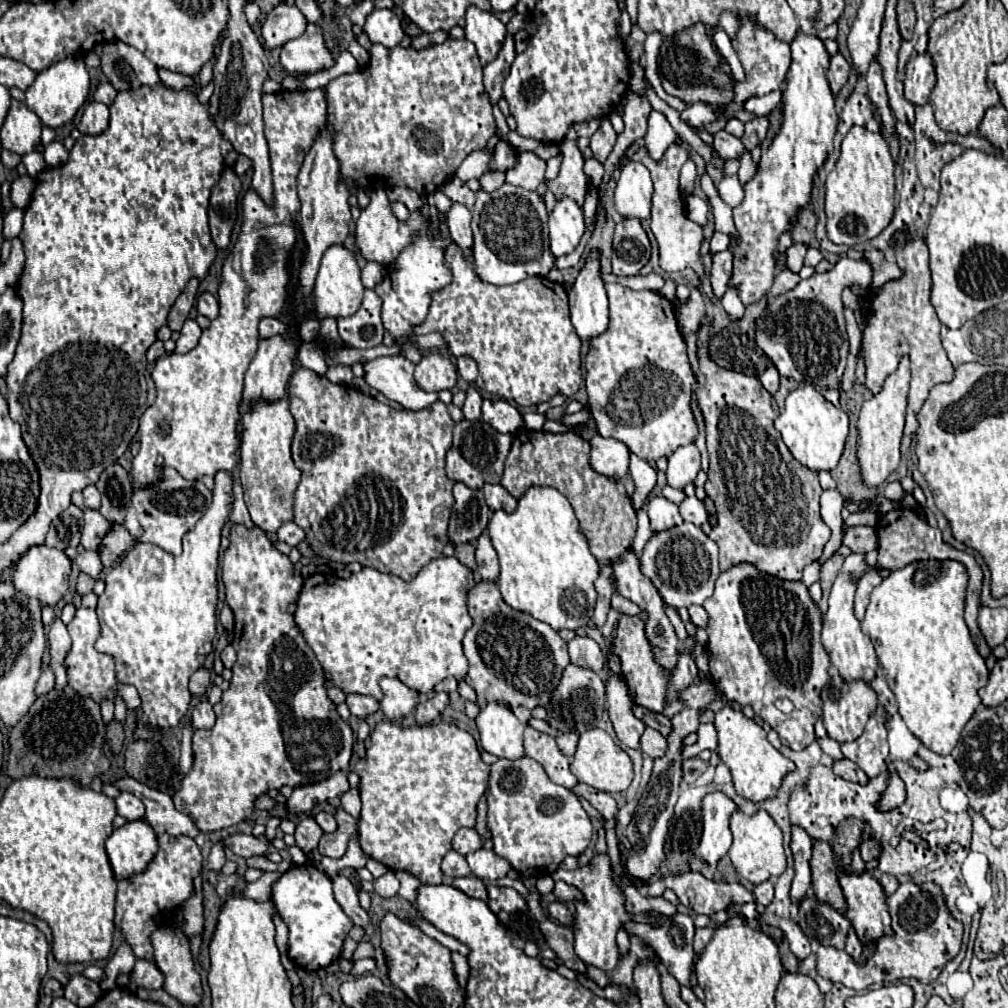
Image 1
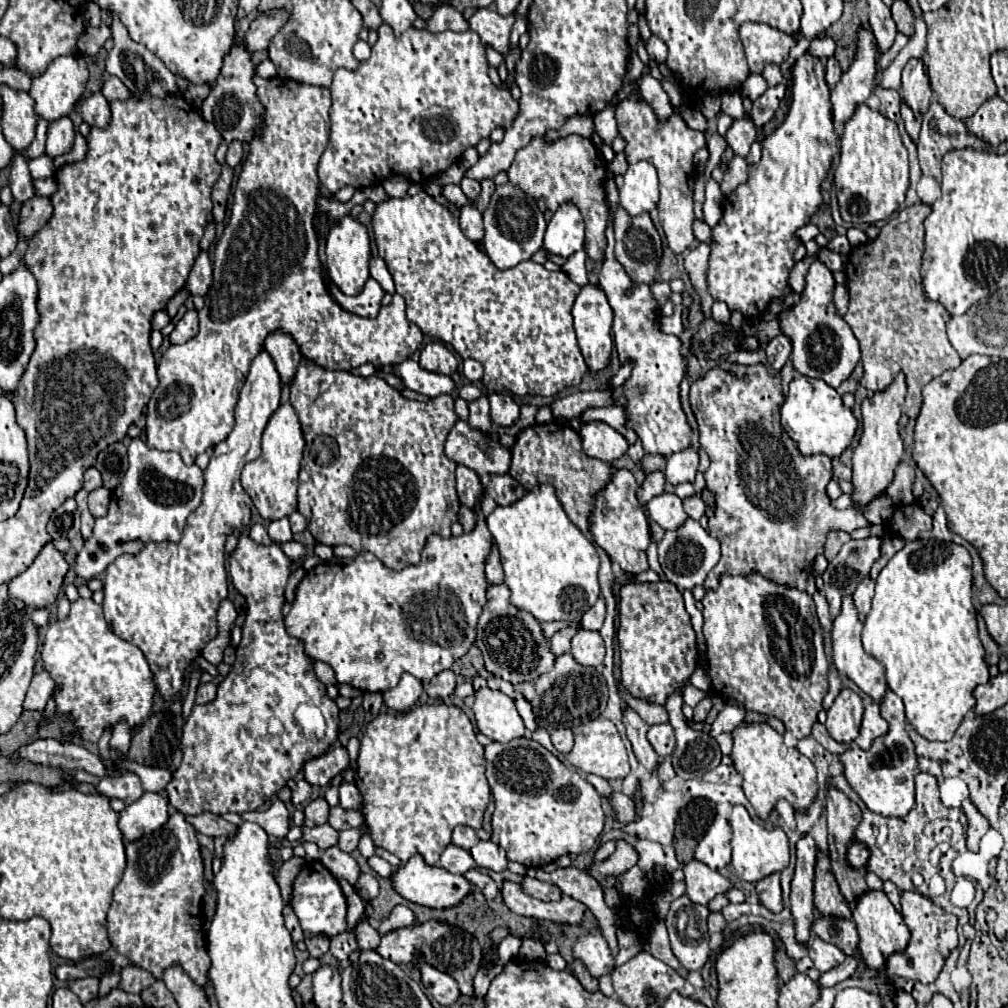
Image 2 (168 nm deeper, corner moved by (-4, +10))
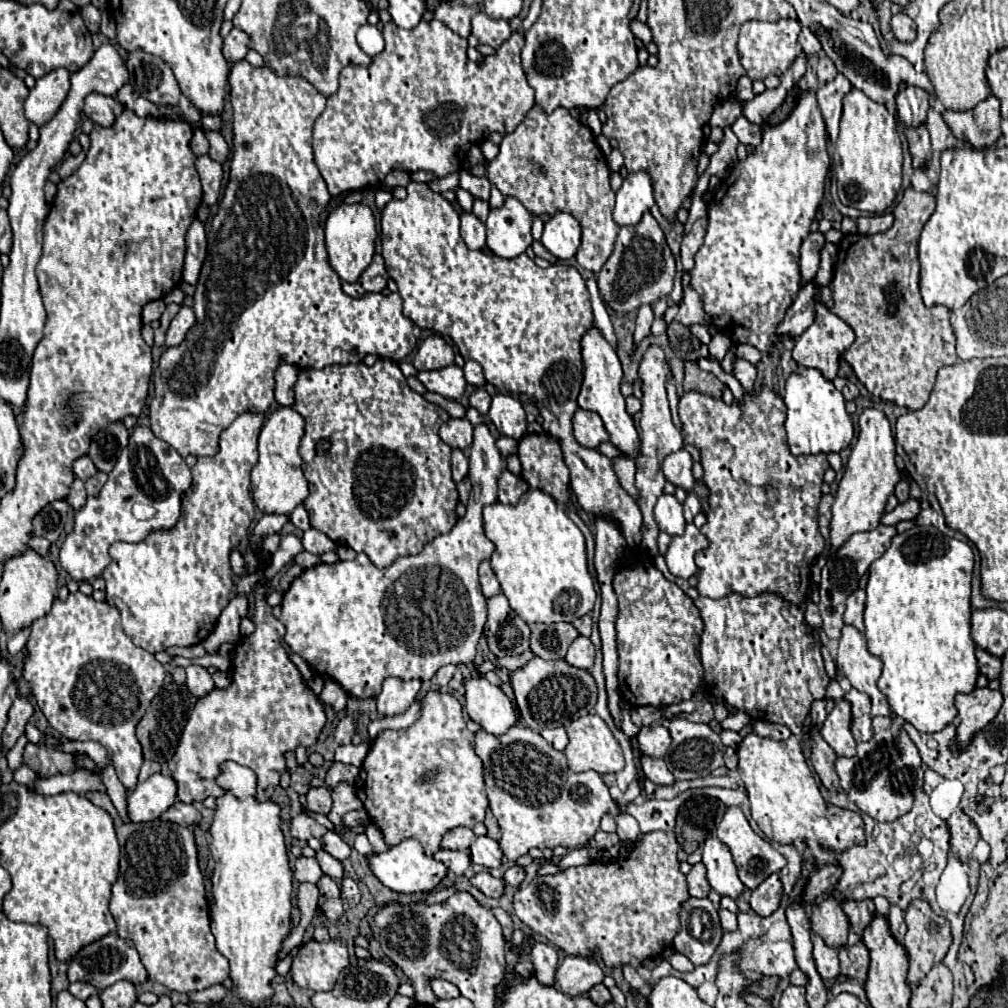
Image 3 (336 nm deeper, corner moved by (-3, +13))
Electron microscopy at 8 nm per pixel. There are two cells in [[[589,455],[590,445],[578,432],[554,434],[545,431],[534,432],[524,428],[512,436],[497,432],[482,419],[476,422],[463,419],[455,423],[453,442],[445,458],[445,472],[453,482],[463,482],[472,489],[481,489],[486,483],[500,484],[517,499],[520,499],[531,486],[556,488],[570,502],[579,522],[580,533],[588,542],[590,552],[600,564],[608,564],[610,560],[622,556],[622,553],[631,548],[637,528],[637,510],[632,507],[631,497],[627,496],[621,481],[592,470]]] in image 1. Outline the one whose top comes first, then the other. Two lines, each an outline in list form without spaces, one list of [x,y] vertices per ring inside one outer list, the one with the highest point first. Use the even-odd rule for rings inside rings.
[[[482,419],[476,422],[460,420],[455,423],[453,442],[446,454],[446,475],[453,482],[463,482],[472,489],[481,489],[486,483],[499,484],[512,442],[512,435],[497,432]]]
[[[524,428],[513,436],[499,484],[517,499],[531,486],[556,488],[570,502],[590,552],[600,564],[608,564],[631,548],[637,528],[637,510],[632,507],[631,497],[627,496],[621,481],[592,470],[589,455],[590,445],[578,432],[554,434]]]

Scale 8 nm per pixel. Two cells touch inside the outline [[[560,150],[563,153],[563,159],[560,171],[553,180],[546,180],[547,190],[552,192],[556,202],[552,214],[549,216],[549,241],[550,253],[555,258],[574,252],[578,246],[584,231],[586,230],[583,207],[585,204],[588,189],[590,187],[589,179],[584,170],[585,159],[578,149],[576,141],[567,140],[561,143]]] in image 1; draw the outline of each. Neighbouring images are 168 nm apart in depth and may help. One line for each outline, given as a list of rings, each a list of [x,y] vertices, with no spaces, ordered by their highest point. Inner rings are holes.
[[[572,139],[562,142],[560,150],[564,157],[560,171],[553,180],[546,180],[547,190],[552,192],[556,200],[567,197],[583,209],[590,187],[584,170],[585,159],[578,149],[577,142]]]
[[[557,200],[549,216],[550,253],[555,258],[574,252],[586,230],[583,209],[574,200]]]

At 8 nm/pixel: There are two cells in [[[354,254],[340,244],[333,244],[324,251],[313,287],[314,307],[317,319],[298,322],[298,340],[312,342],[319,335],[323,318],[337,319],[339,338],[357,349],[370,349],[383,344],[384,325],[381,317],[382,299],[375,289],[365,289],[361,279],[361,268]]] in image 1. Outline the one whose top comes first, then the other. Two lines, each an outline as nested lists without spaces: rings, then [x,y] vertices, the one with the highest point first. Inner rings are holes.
[[[333,244],[324,251],[319,264],[313,287],[314,307],[317,319],[305,319],[298,322],[298,340],[312,342],[319,335],[321,320],[323,318],[342,318],[356,313],[362,305],[365,287],[361,279],[361,268],[358,266],[354,254],[348,248],[340,244]]]
[[[365,289],[362,305],[351,316],[337,318],[339,338],[357,349],[370,349],[383,344],[382,299],[375,289]]]

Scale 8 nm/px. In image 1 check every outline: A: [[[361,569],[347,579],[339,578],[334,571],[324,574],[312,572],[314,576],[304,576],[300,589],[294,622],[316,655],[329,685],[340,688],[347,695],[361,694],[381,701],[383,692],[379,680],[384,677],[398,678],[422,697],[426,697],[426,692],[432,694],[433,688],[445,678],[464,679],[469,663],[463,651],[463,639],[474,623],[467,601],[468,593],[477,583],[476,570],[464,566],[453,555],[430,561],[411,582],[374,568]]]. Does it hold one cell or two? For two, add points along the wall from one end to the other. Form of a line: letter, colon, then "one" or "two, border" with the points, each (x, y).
A: one

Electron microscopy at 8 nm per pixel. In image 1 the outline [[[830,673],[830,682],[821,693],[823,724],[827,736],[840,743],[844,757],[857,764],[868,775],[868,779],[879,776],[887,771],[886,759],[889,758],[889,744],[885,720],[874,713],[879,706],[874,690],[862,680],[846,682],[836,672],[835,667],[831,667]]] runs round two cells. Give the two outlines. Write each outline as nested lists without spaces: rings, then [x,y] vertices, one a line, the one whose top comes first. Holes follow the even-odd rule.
[[[831,667],[830,673],[830,682],[828,682],[821,693],[823,700],[823,724],[826,728],[827,736],[842,745],[845,742],[853,742],[862,735],[870,715],[874,713],[879,705],[874,690],[866,682],[862,682],[862,680],[846,682],[836,672],[835,667]]]
[[[873,713],[862,735],[853,742],[842,743],[841,749],[844,757],[857,764],[868,775],[868,779],[886,772],[889,744],[885,720]]]

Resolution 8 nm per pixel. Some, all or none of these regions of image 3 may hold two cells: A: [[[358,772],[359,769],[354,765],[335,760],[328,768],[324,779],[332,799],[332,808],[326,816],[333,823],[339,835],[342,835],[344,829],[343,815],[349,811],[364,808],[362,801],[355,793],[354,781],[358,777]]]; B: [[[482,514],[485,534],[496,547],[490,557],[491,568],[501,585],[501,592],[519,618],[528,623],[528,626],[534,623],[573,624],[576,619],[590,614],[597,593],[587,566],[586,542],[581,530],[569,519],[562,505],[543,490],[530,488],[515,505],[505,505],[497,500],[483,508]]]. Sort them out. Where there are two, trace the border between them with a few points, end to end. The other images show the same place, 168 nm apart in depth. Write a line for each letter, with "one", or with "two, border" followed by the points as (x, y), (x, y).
A: two, border (353, 784), (340, 780), (332, 790)
B: one

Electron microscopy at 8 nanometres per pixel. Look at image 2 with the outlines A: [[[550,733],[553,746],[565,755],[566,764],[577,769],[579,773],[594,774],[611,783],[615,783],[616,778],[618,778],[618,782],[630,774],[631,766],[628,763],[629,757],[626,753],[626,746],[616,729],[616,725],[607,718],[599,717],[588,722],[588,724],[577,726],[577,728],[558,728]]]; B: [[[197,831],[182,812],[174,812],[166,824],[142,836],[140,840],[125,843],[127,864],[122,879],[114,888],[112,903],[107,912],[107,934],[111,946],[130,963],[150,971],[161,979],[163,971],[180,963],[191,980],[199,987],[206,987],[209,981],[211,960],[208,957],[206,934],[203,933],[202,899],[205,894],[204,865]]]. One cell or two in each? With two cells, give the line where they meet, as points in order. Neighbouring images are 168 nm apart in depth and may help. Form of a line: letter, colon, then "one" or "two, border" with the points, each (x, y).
A: two, border (573, 729), (574, 741), (567, 755)
B: one

